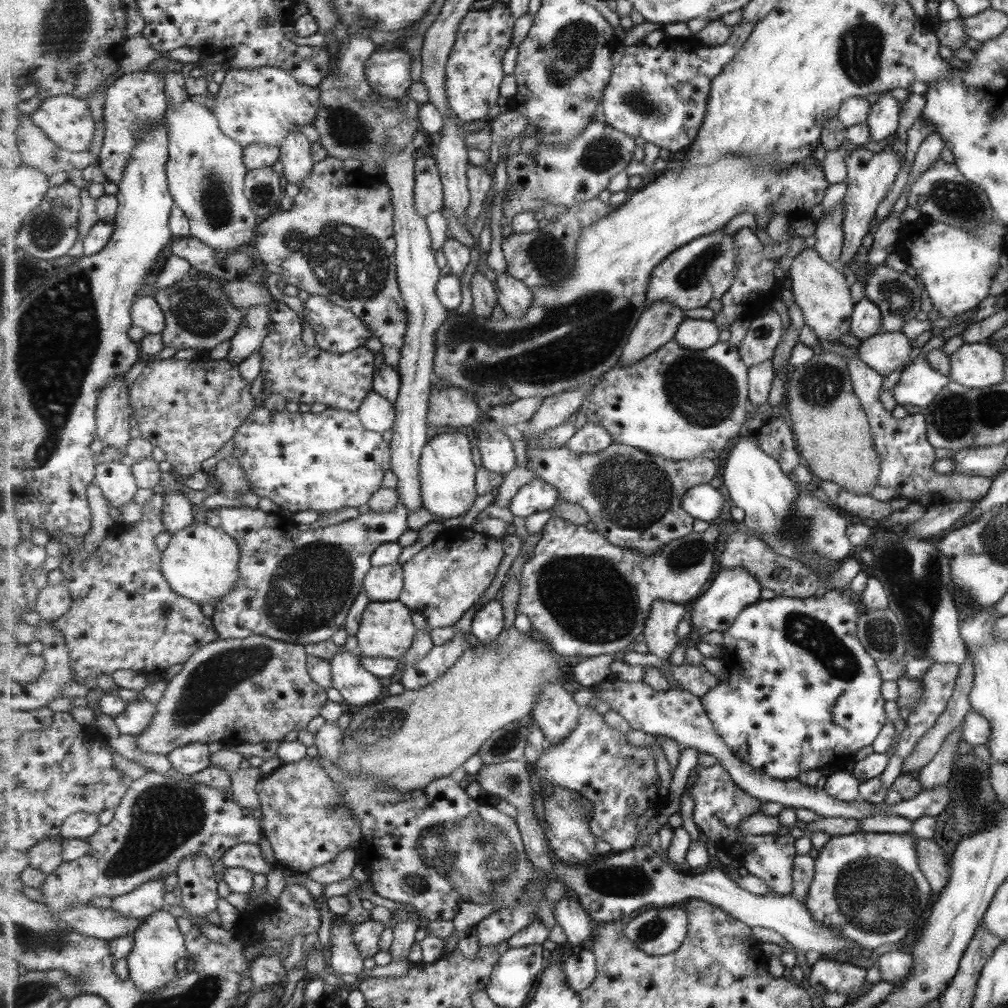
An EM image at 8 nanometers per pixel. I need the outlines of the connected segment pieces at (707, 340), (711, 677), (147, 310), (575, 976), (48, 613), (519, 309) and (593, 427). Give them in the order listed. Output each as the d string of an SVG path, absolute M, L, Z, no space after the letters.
M686 318L674 339L685 348L700 351L719 343L720 334L714 320Z
M687 663L678 666L671 665L671 670L665 674L671 680L678 681L685 690L699 697L705 696L722 681L717 675L711 674L702 663L700 665L689 665Z
M151 296L136 299L132 317L135 326L139 326L145 334L162 334L168 324L164 310L158 300Z
M583 948L578 955L569 957L564 966L567 984L575 992L590 988L598 975L598 960L591 948Z
M60 582L57 585L43 585L35 608L35 618L51 622L59 620L69 612L73 599L67 587Z
M508 272L497 275L494 285L498 292L498 302L503 305L508 316L516 319L524 317L534 297L529 285Z
M587 421L566 445L571 451L578 454L595 454L605 451L614 444L614 439L609 431L600 424Z

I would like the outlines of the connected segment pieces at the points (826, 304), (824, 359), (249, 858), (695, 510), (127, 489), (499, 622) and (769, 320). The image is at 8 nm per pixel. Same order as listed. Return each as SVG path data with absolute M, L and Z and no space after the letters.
M807 247L792 261L789 278L793 297L803 311L806 324L818 340L834 344L841 334L850 331L852 307L855 304L851 299L850 283L838 269Z
M816 349L814 355L804 365L791 369L787 390L790 423L797 439L798 451L810 472L822 481L833 481L841 488L858 495L870 495L871 489L876 484L876 476L880 472L880 460L877 458L876 450L873 449L867 414L852 388L852 380L848 375L844 358L835 352Z
M240 843L233 846L221 860L226 869L245 868L255 874L267 875L275 864L267 864L259 845Z
M702 484L689 490L682 507L695 519L709 523L721 518L723 506L727 506L723 492L713 488L711 484Z
M123 461L97 465L96 483L109 499L113 510L131 503L137 494L137 479L132 465Z
M498 597L481 606L474 614L470 632L482 642L492 642L505 630L503 606Z
M774 311L753 317L743 342L738 347L748 369L772 360L784 337L783 320Z

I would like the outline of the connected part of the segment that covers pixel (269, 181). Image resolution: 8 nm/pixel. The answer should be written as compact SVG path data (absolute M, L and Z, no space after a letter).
M271 167L249 172L245 194L260 218L267 219L280 211L281 201L286 197L284 184L283 174L273 172Z

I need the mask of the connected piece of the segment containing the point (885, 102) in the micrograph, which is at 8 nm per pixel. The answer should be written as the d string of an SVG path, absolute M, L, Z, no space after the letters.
M888 91L877 93L878 99L870 104L870 111L866 118L869 138L873 142L879 142L895 133L900 111L899 102Z

